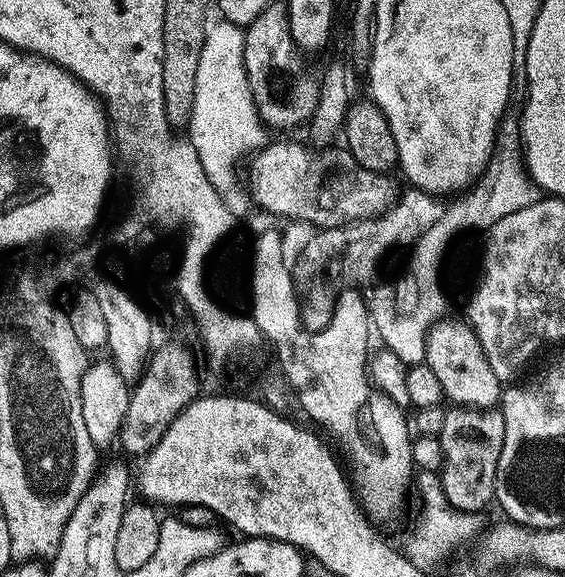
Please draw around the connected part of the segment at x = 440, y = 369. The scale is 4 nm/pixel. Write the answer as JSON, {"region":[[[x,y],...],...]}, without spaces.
{"region":[[[442,320],[430,330],[424,365],[435,372],[439,384],[443,384],[446,399],[454,407],[488,411],[500,403],[503,384],[497,379],[495,372],[491,372],[491,364],[487,364],[487,356],[468,321],[449,321]]]}

